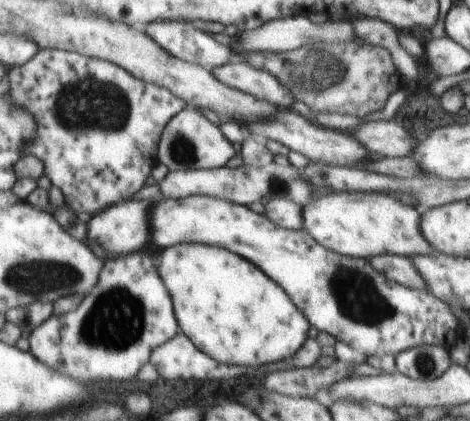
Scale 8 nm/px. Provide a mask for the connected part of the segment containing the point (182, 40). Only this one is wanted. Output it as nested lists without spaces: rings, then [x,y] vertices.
[[[155,21],[148,23],[144,32],[172,56],[207,69],[216,70],[235,59],[228,44],[202,32],[192,22]]]

